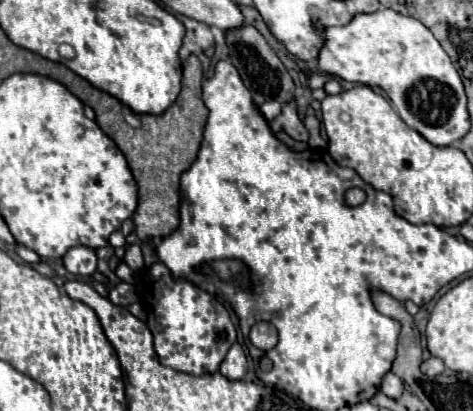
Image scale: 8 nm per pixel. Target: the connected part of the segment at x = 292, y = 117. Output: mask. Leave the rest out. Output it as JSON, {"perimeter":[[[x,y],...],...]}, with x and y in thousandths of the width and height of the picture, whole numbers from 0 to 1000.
{"perimeter":[[[622,243],[605,248],[596,258],[596,277],[584,285],[579,292],[569,294],[573,316],[584,326],[588,321],[605,321],[613,326],[622,341],[651,341],[651,316],[643,311],[630,273],[626,273],[626,253]]]}

